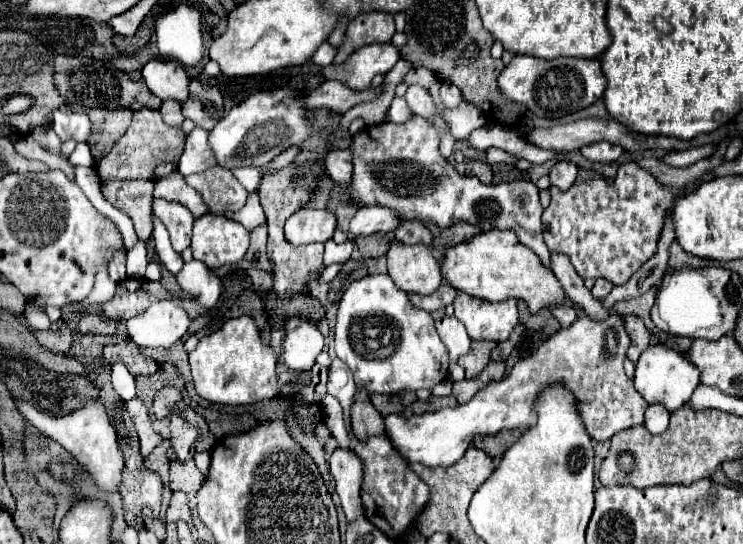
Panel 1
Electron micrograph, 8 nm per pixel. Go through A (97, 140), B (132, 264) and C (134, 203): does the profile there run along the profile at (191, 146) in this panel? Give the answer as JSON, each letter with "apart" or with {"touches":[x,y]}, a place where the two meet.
{"A":"apart","B":"apart","C":"apart"}

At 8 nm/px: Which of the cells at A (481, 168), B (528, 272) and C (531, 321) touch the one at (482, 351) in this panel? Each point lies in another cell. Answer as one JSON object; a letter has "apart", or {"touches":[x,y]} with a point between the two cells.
{"A":"apart","B":"apart","C":"apart"}

